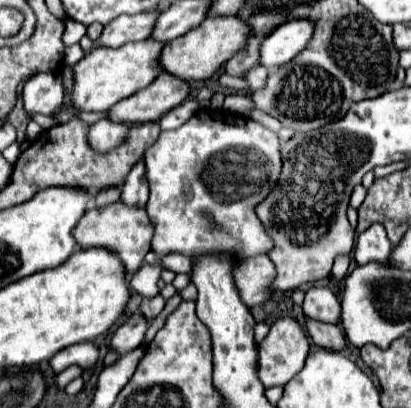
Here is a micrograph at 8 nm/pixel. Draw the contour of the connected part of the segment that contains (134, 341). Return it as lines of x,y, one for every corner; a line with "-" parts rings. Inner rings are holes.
140,312
130,314
128,320
114,332
110,348
116,350
118,354
126,354
126,352
142,346
146,330
148,330
148,320
144,320
144,316

